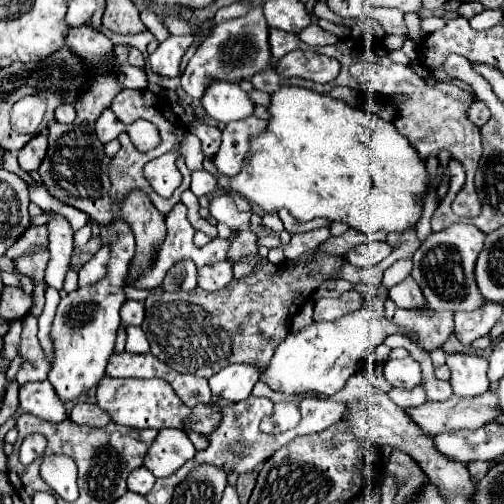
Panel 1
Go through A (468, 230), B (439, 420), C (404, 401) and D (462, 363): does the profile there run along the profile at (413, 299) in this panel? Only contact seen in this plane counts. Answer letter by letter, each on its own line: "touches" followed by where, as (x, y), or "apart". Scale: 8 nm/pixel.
A: touches (419, 287)
B: apart
C: apart
D: apart

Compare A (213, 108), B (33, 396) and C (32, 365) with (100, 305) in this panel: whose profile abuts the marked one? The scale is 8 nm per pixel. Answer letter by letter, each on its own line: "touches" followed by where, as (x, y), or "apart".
A: apart
B: touches (54, 390)
C: touches (48, 369)

